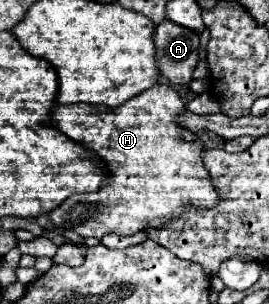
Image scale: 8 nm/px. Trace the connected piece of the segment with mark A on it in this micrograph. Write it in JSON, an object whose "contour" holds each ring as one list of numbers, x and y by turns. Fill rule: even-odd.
{"contour":[[165,19,155,29,155,47,161,75,173,85,189,85,199,61,199,35]]}

